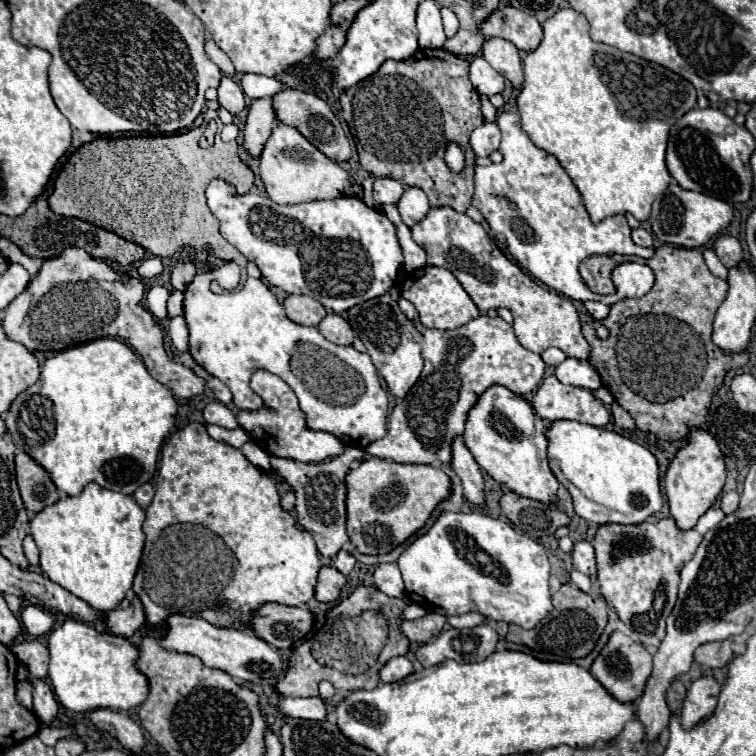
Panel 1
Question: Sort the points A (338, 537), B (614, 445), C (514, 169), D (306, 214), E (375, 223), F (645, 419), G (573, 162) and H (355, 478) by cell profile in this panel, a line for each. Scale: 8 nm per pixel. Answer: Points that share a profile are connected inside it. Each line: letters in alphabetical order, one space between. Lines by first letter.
A
B
C
D E
F
G
H

